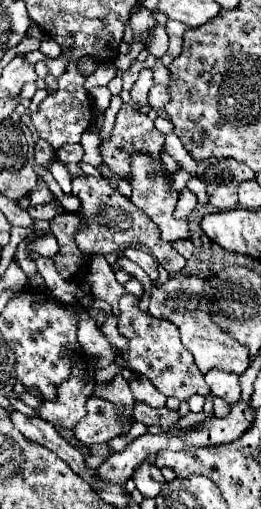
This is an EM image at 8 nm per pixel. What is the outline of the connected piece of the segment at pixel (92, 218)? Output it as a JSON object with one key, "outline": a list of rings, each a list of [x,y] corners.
{"outline":[[[95,176],[73,178],[73,196],[77,196],[81,200],[81,208],[79,208],[77,216],[81,218],[83,228],[79,228],[77,236],[75,236],[77,248],[81,252],[109,254],[109,252],[117,252],[117,250],[123,252],[123,250],[139,244],[139,246],[147,248],[169,274],[175,274],[185,266],[185,258],[177,250],[173,250],[173,246],[169,242],[163,242],[159,238],[159,230],[149,220],[149,216],[143,210],[139,210],[129,198],[125,198],[119,190],[113,190],[105,178],[95,178]]]}

